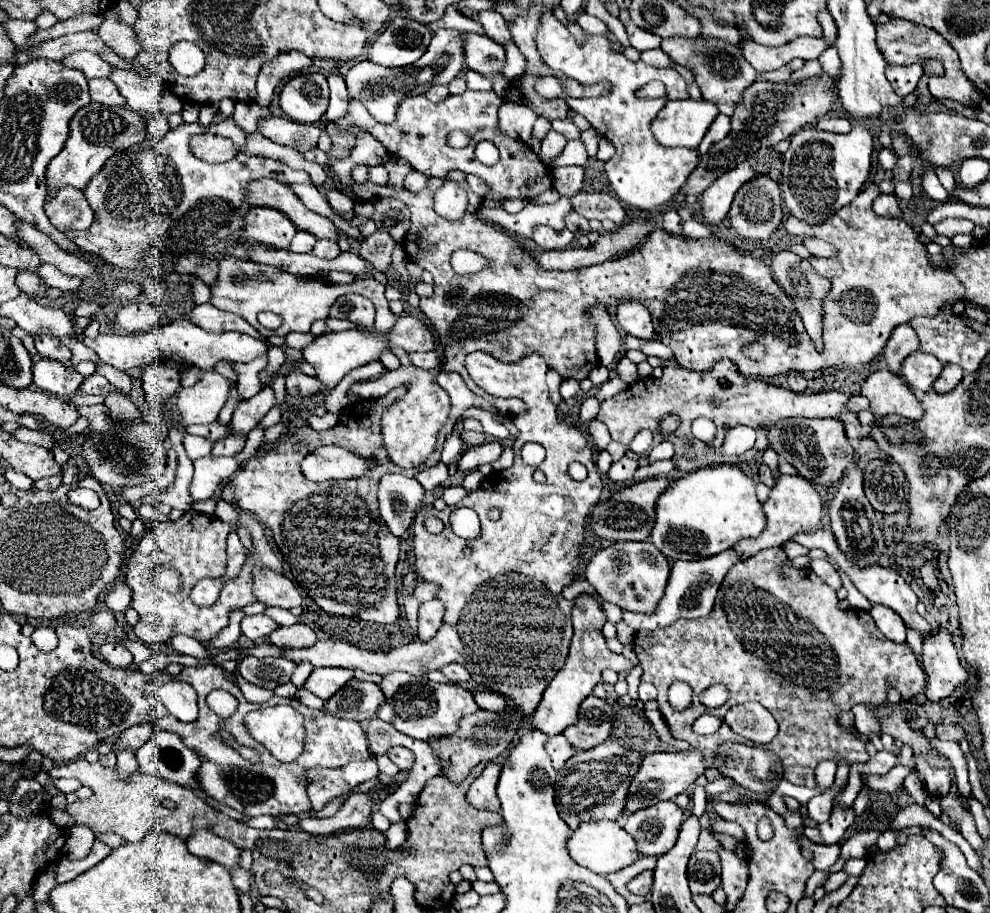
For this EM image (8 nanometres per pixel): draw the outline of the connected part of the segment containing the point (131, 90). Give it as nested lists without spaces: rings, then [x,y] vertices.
[[[112,67],[110,79],[116,84],[120,94],[126,98],[128,108],[138,114],[156,114],[158,102],[164,94],[162,86],[152,80],[144,80],[130,70]]]

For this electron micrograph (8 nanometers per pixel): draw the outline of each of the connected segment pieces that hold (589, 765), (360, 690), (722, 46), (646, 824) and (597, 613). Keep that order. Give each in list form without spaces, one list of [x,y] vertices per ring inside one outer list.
[[[606,740],[596,748],[576,752],[556,776],[556,806],[560,818],[570,826],[576,828],[578,822],[584,820],[616,820],[622,816],[624,800],[628,794],[628,784],[640,766],[640,758],[632,750],[624,750],[622,744],[616,740]]]
[[[352,678],[344,688],[340,688],[340,692],[336,692],[336,696],[326,702],[326,712],[344,720],[368,722],[374,718],[384,700],[386,696],[378,684]]]
[[[674,36],[674,38],[666,38],[662,40],[660,46],[676,64],[686,66],[688,70],[692,70],[694,80],[698,84],[698,88],[702,90],[702,96],[710,102],[714,102],[720,112],[726,116],[734,114],[734,106],[742,100],[744,90],[754,84],[758,80],[758,72],[752,68],[752,64],[742,56],[740,46],[728,44],[724,40],[716,40],[716,38],[682,38],[682,36]]]
[[[660,802],[652,808],[630,814],[624,830],[628,830],[628,834],[636,840],[640,856],[660,856],[676,844],[682,820],[682,808],[674,802]]]
[[[578,594],[576,606],[572,608],[574,636],[572,636],[572,644],[570,644],[570,654],[566,658],[564,668],[546,686],[540,704],[532,714],[532,726],[538,728],[540,732],[544,732],[546,736],[556,736],[556,734],[564,732],[568,726],[576,724],[578,706],[586,696],[592,694],[594,686],[600,682],[600,672],[604,668],[610,668],[616,672],[630,672],[634,668],[628,658],[608,650],[606,640],[602,636],[604,622],[606,622],[606,614],[602,610],[600,600],[596,596],[590,596],[590,594]]]

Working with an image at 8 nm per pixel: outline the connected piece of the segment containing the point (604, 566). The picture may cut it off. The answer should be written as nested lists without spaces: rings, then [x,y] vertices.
[[[614,542],[612,546],[596,552],[584,568],[586,580],[602,600],[632,612],[652,612],[652,608],[656,608],[660,596],[664,596],[668,572],[668,560],[652,542]]]

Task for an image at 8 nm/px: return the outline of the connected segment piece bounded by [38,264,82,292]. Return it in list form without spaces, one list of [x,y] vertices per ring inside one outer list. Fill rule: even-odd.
[[[42,264],[38,268],[38,276],[40,280],[46,284],[46,286],[54,286],[54,288],[60,288],[62,292],[68,292],[68,290],[76,290],[82,280],[80,278],[74,278],[74,276],[66,276],[62,274],[56,266],[52,264]]]

